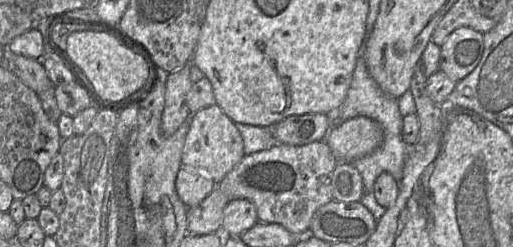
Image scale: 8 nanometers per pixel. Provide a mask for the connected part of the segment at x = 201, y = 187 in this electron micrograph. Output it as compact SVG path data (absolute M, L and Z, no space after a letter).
M182 165L175 180L176 192L188 208L200 204L216 186L209 176L190 165Z

